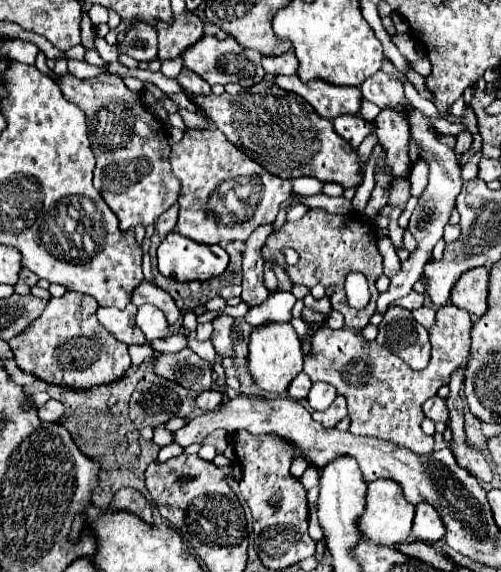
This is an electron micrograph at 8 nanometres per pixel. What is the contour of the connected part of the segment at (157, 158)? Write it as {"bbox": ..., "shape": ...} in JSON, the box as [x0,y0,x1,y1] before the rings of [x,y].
{"bbox":[59,73,179,229],"shape":[[[65,73],[59,77],[59,89],[87,115],[91,149],[97,159],[93,185],[117,215],[119,229],[153,225],[179,197],[179,181],[171,173],[171,147],[163,123],[141,103],[139,93],[129,91],[123,79],[115,75],[77,79]]]}

